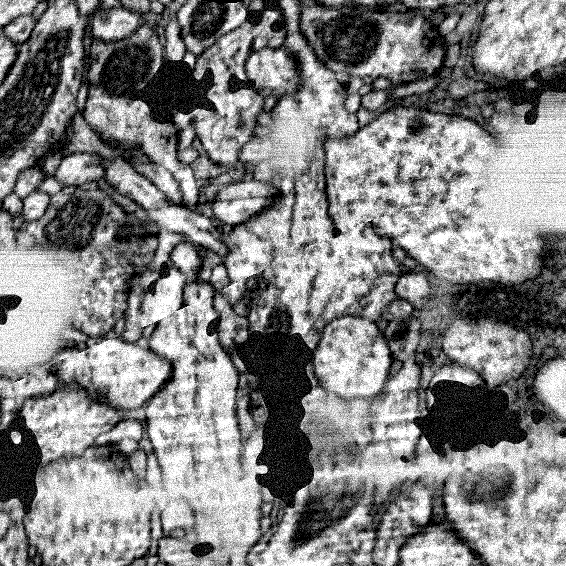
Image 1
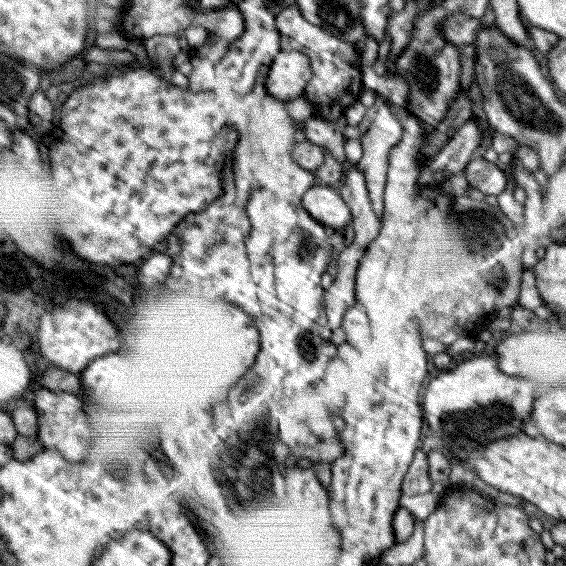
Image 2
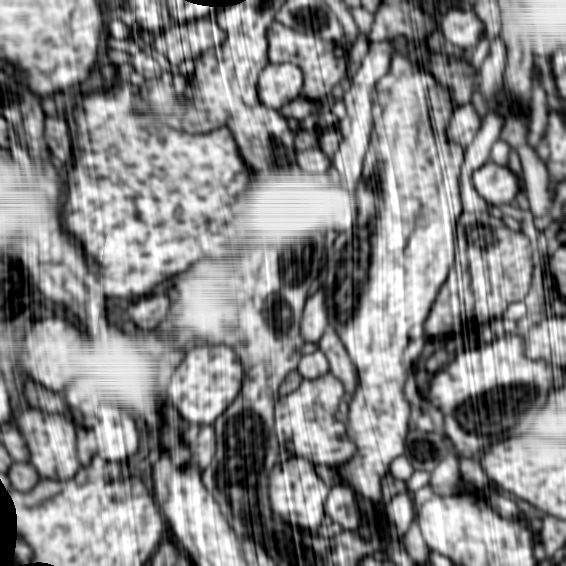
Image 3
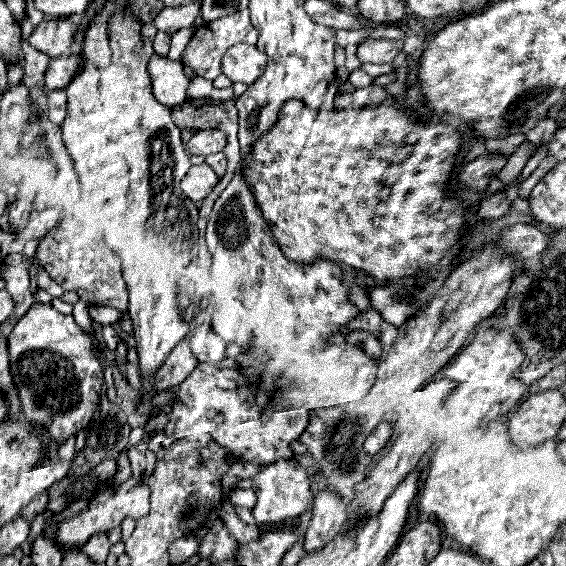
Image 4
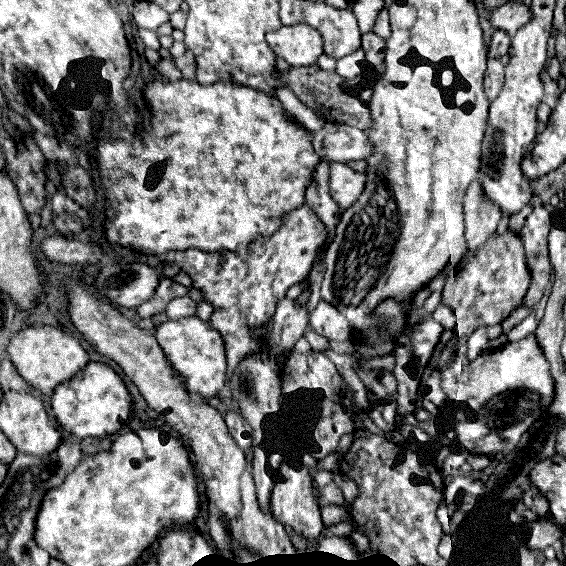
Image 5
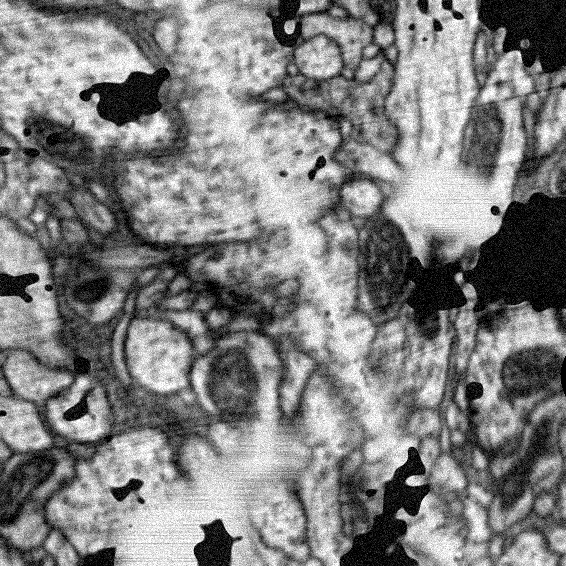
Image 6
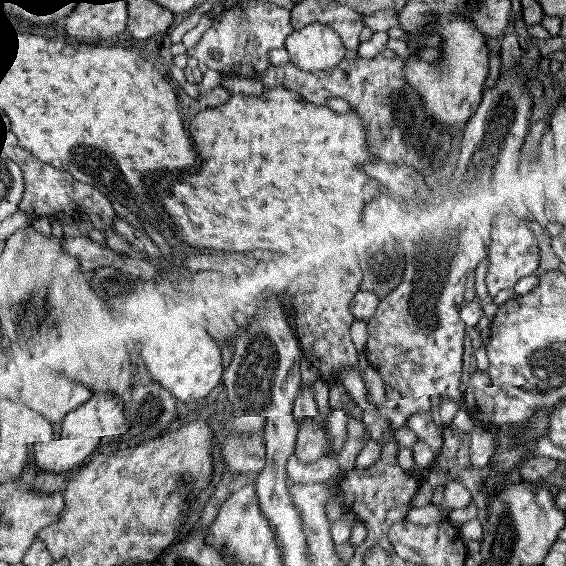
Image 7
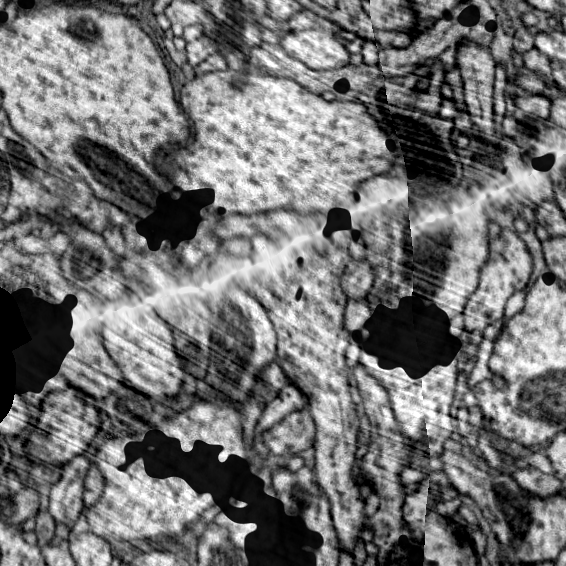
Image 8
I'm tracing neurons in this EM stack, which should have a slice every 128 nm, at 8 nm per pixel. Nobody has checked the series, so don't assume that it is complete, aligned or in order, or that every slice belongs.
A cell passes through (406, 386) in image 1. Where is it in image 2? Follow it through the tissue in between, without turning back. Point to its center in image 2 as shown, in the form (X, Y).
(186, 437)

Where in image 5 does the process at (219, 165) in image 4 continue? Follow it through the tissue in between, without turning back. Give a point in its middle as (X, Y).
(319, 202)

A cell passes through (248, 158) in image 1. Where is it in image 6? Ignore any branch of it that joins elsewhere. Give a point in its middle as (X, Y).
(370, 162)

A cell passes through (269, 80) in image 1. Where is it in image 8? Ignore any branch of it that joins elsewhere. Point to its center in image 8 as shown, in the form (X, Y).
(318, 50)

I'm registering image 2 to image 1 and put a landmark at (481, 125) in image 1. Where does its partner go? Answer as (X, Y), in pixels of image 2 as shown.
(61, 92)

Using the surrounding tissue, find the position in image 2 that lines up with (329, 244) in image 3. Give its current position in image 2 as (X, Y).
(341, 244)

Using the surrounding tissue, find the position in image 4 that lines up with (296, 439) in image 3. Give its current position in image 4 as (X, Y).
(281, 429)

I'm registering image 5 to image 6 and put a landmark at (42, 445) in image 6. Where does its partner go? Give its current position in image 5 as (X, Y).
(44, 448)

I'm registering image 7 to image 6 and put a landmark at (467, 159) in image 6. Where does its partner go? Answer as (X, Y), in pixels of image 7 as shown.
(481, 141)

